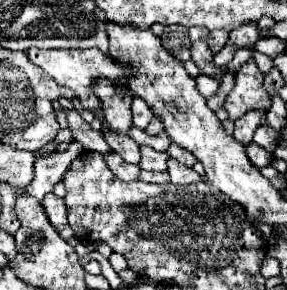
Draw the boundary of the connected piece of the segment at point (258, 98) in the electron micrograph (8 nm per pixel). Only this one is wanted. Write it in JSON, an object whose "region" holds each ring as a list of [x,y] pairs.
{"region":[[[253,61],[245,63],[235,75],[235,87],[225,97],[223,107],[229,111],[229,119],[235,121],[247,111],[269,111],[271,97],[263,89],[263,73]]]}

